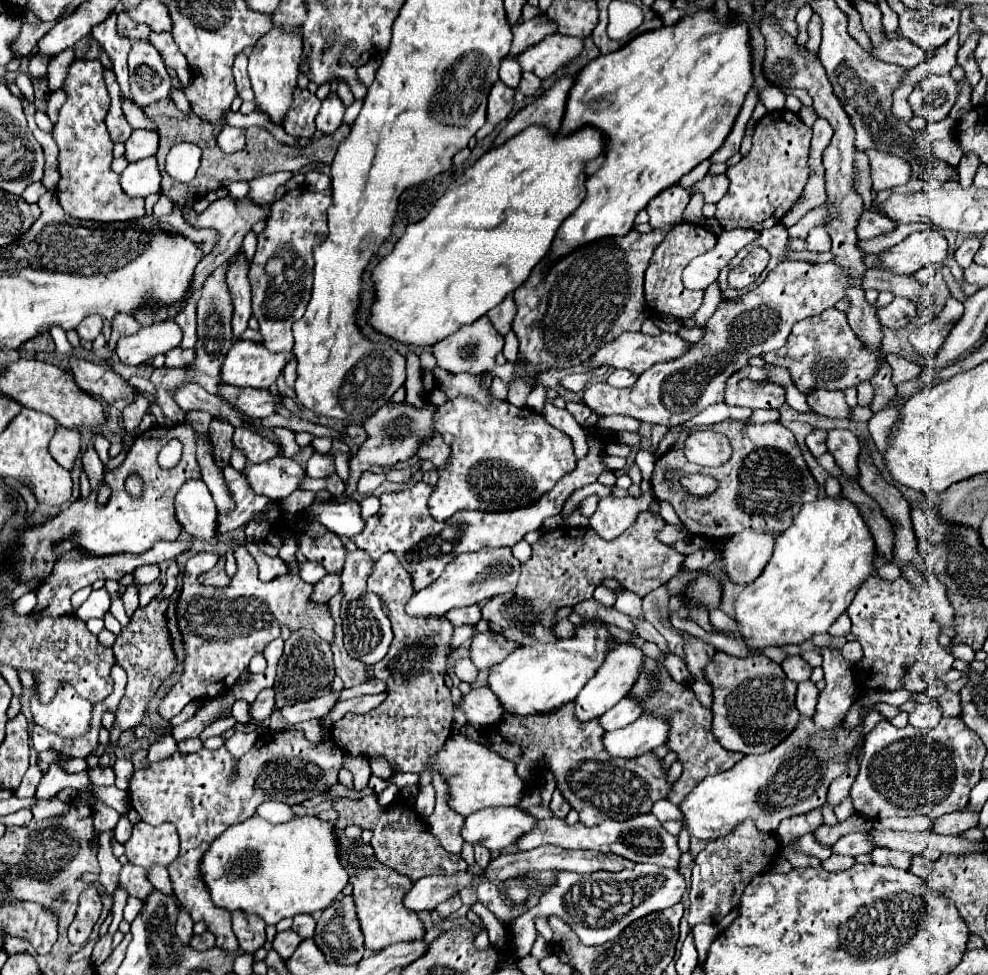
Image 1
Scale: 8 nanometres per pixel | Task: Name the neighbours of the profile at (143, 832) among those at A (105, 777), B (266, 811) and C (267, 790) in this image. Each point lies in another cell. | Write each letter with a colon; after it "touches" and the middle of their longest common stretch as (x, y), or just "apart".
A: apart
B: apart
C: touches (176, 833)

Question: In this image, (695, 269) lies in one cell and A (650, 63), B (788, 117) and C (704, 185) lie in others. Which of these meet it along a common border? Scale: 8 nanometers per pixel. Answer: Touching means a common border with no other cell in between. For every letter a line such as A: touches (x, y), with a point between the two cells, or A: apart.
A: apart
B: touches (742, 228)
C: apart

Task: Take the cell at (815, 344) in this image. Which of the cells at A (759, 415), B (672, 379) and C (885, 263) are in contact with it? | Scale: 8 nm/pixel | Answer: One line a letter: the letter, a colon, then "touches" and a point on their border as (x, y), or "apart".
A: apart
B: touches (799, 321)
C: apart

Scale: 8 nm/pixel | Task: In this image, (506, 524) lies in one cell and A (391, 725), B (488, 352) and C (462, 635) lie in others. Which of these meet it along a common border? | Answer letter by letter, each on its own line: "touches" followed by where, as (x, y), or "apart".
A: touches (402, 567)
B: apart
C: apart

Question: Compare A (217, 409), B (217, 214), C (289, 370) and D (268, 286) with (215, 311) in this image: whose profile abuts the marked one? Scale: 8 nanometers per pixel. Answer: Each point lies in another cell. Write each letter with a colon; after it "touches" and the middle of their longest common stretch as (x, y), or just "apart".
A: touches (183, 385)
B: touches (208, 275)
C: apart
D: apart

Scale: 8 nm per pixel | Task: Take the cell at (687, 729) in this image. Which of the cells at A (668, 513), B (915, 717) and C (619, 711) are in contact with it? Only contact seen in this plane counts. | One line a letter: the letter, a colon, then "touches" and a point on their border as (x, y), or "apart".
A: apart
B: apart
C: touches (637, 702)

